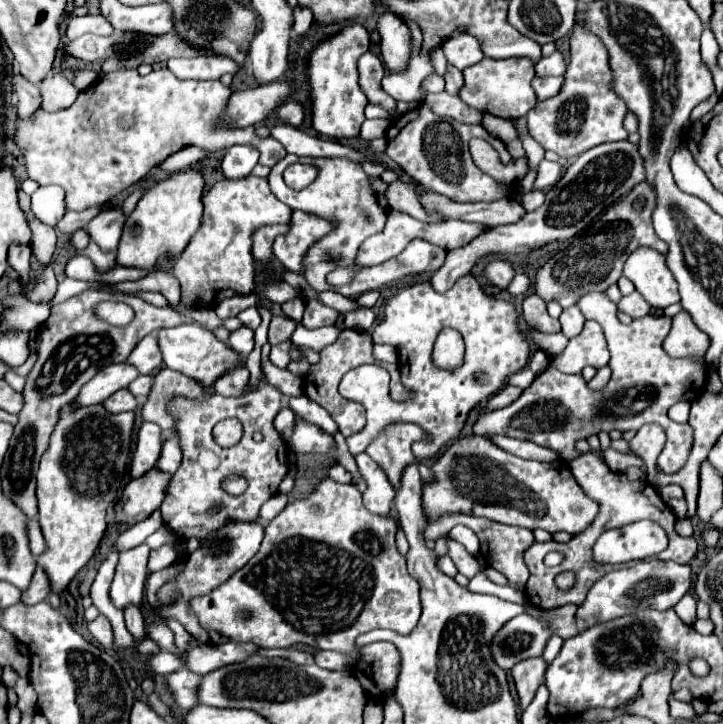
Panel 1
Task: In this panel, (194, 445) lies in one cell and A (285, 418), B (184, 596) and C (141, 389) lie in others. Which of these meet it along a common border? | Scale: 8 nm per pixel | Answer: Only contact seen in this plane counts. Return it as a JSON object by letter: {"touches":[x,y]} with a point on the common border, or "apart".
{"A":{"touches":[274,425]},"B":{"touches":[228,523]},"C":"apart"}

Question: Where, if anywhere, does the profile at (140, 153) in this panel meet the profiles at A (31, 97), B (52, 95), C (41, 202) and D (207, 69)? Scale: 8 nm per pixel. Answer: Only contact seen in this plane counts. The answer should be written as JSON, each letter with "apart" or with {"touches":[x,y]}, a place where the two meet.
{"A":{"touches":[31,116]},"B":{"touches":[63,108]},"C":{"touches":[62,188]},"D":{"touches":[190,78]}}

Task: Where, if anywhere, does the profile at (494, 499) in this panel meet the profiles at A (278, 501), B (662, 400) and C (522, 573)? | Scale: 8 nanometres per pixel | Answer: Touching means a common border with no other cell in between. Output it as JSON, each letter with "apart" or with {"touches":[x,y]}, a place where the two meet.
{"A":"apart","B":{"touches":[479,436]},"C":{"touches":[484,517]}}

